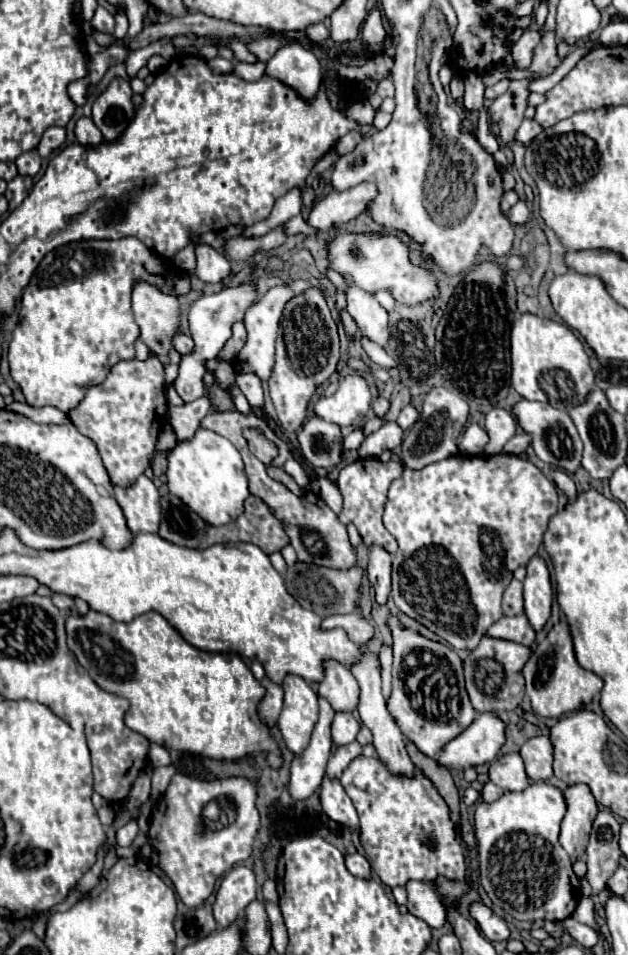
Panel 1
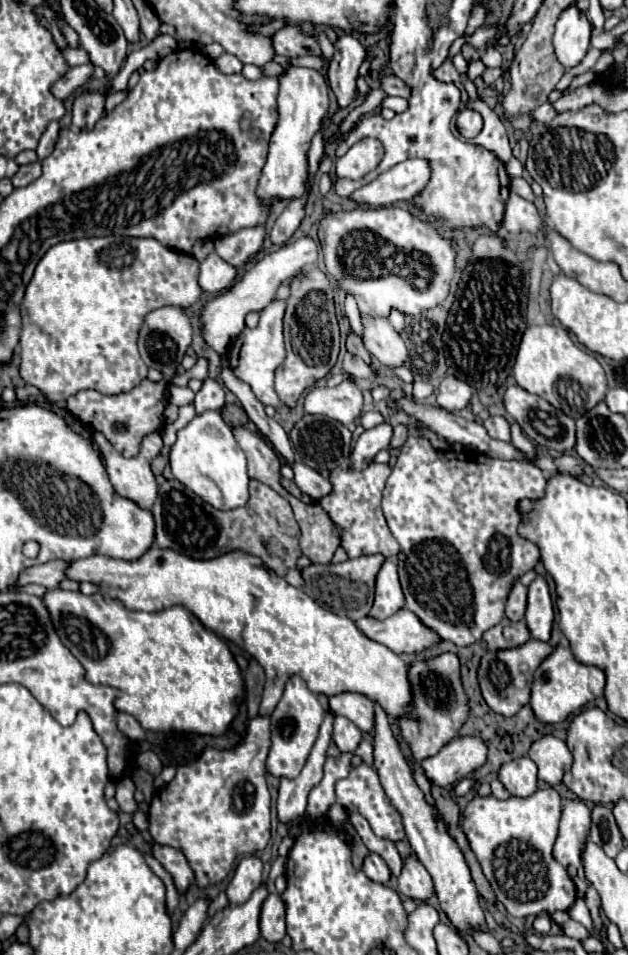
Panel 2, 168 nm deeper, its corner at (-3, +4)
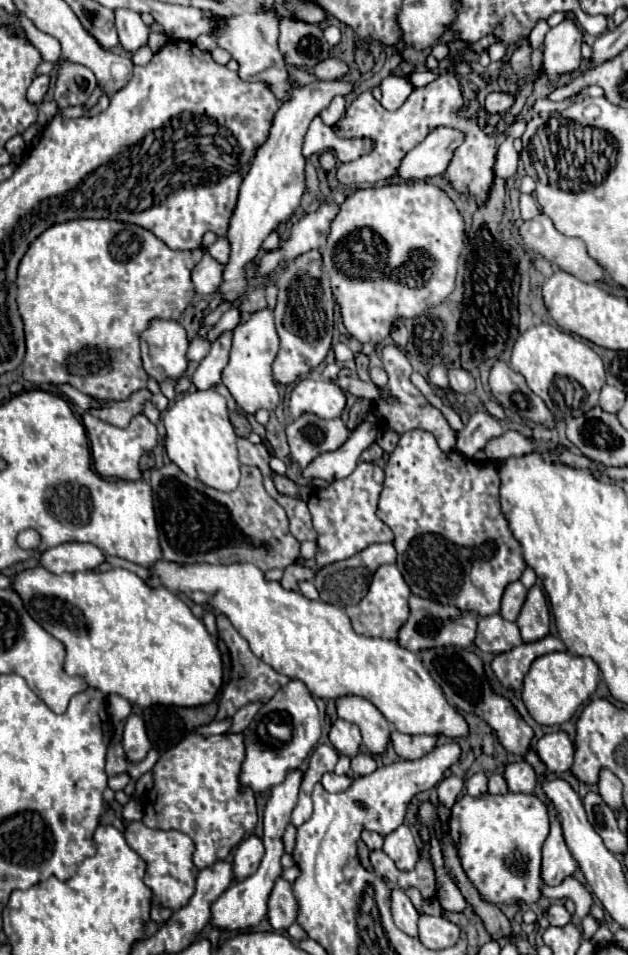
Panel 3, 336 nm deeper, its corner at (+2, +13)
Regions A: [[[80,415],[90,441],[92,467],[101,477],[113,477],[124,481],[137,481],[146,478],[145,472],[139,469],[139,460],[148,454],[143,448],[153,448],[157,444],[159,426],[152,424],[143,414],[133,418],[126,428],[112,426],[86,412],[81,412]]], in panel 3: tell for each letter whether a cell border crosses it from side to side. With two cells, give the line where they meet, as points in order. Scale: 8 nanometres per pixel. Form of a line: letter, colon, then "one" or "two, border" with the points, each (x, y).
A: one

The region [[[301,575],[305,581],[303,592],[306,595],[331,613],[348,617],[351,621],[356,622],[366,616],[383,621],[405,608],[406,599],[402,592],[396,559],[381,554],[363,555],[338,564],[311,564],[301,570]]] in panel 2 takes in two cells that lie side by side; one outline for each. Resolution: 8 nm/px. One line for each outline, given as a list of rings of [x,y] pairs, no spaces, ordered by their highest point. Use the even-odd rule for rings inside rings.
[[[381,554],[363,555],[354,559],[347,559],[344,562],[333,564],[329,562],[324,565],[311,564],[301,570],[305,581],[303,592],[310,596],[313,601],[321,607],[325,607],[336,613],[338,616],[345,616],[351,621],[362,620],[368,616],[375,598],[375,581],[382,564],[387,557]]]
[[[387,558],[376,576],[375,598],[368,616],[376,621],[383,621],[405,608],[405,604],[396,559]]]

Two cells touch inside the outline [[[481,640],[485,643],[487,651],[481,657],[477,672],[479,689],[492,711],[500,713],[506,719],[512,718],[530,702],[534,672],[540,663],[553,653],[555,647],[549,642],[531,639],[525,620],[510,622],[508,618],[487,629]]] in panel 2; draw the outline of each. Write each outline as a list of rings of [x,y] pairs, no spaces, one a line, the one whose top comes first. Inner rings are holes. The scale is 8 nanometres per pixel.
[[[508,618],[487,629],[481,638],[490,652],[517,648],[527,643],[529,639],[531,635],[525,620],[510,622]]]
[[[529,639],[520,647],[495,652],[486,651],[481,657],[477,672],[479,689],[488,707],[504,718],[512,718],[524,705],[530,702],[531,684],[536,668],[553,653],[555,647],[549,642]]]

